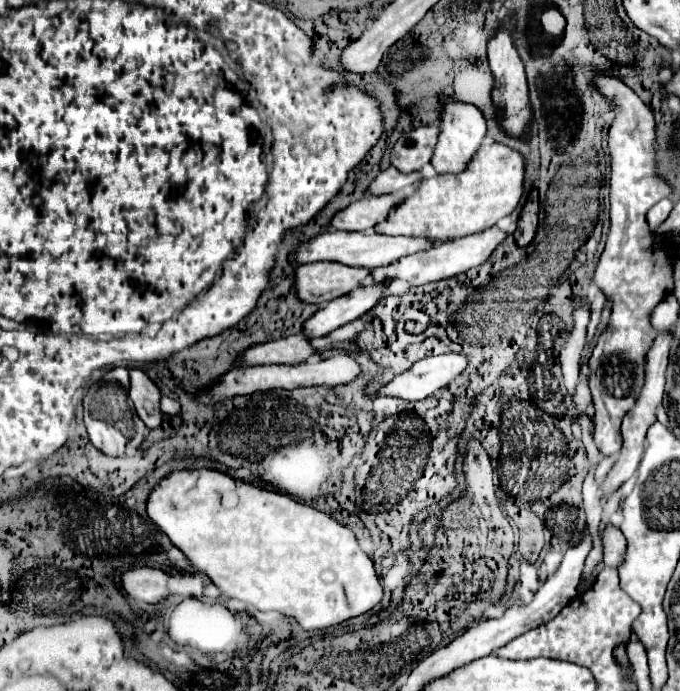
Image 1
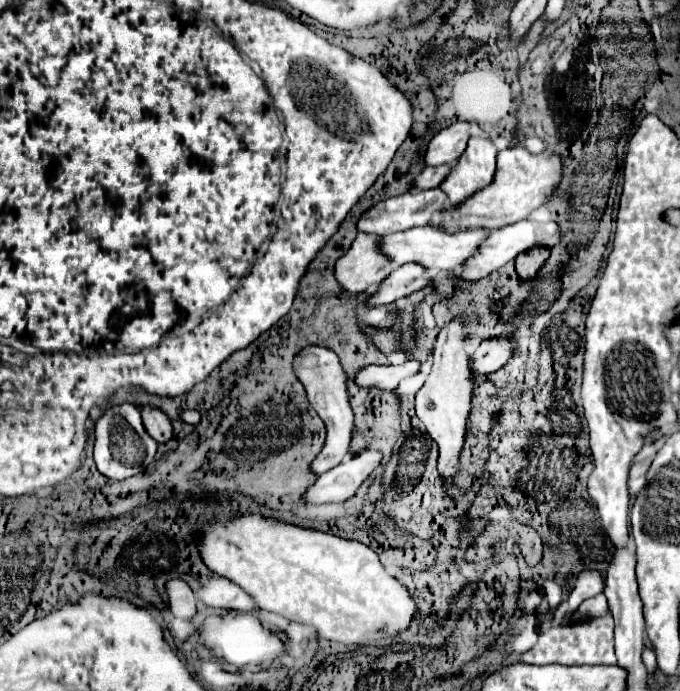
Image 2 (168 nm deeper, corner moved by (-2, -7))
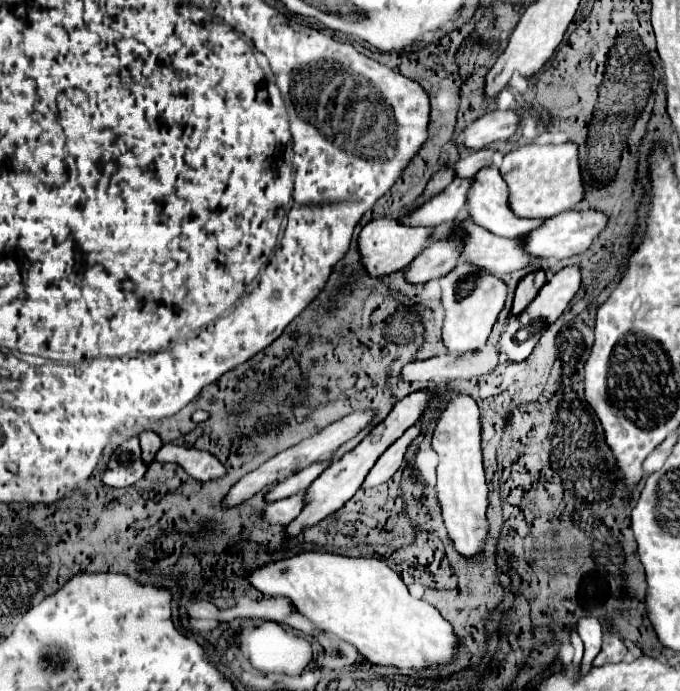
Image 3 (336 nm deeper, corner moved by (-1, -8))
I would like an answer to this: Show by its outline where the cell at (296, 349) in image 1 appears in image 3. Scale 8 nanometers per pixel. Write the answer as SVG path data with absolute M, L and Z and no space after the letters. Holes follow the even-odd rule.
M319 461L319 463L313 463L309 467L305 467L303 471L287 477L285 481L277 483L267 495L265 495L265 501L267 503L273 503L273 501L279 501L279 499L285 499L285 497L291 497L303 489L307 489L311 485L311 481L315 481L315 477L319 477L319 473L327 467L327 461Z

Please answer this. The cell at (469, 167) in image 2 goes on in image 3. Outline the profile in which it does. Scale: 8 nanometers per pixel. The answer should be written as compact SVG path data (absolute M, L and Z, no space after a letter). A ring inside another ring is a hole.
M495 165L483 169L481 173L477 173L477 179L469 191L469 219L485 229L489 229L491 233L499 235L499 237L507 237L507 239L523 239L527 237L527 233L531 233L533 229L537 229L543 221L541 219L523 219L523 217L515 217L515 213L509 207L509 191L507 191L507 183L501 179L499 169Z

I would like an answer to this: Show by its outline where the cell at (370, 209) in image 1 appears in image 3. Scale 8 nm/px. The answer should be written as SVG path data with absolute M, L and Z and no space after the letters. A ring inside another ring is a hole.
M475 177L455 179L443 193L439 193L437 197L433 197L431 201L427 201L419 209L415 209L411 215L407 215L405 223L413 225L413 227L415 225L435 227L435 225L455 221L467 205L467 191L471 189L473 181L475 181Z

